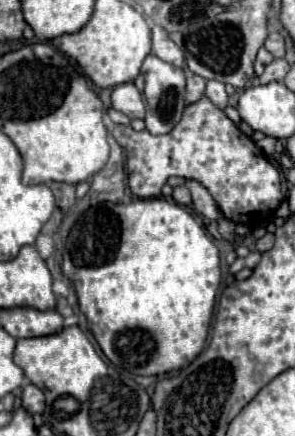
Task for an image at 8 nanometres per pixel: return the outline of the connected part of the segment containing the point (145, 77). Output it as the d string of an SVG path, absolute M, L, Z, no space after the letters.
M148 55L142 63L140 75L136 77L136 81L144 81L142 85L142 93L146 97L146 129L154 135L162 135L162 133L170 133L174 129L174 125L180 121L182 111L184 111L184 85L186 85L186 77L184 71L180 67L174 67L172 63L166 63L162 59L158 59L156 55Z

